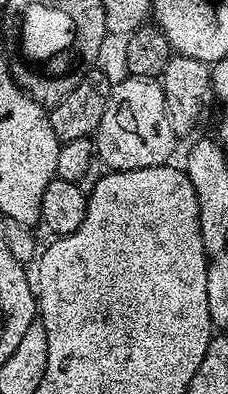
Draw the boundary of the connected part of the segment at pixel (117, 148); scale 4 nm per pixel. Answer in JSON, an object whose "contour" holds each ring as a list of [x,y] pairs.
{"contour":[[[128,76],[121,84],[113,83],[106,102],[106,114],[102,114],[94,143],[99,163],[114,172],[168,164],[178,137],[170,127],[170,118],[166,114],[163,83],[159,79],[143,80],[141,76]]]}

